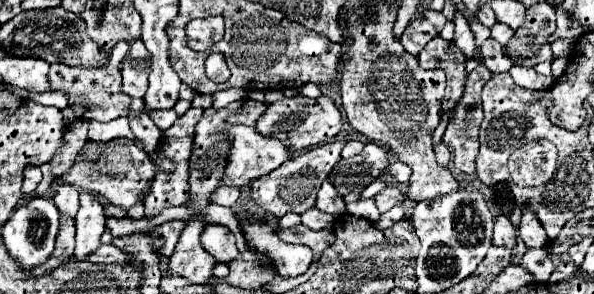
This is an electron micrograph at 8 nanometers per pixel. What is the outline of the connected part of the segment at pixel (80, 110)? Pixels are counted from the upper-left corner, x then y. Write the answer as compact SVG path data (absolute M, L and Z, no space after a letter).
M119 41L112 49L112 54L105 67L97 69L85 69L85 67L59 67L53 79L53 65L49 71L49 83L51 89L63 89L69 93L69 107L77 113L79 119L85 121L111 121L119 117L121 113L127 111L131 99L121 93L121 71L119 71L120 62L123 61L128 53L129 45L126 41Z

